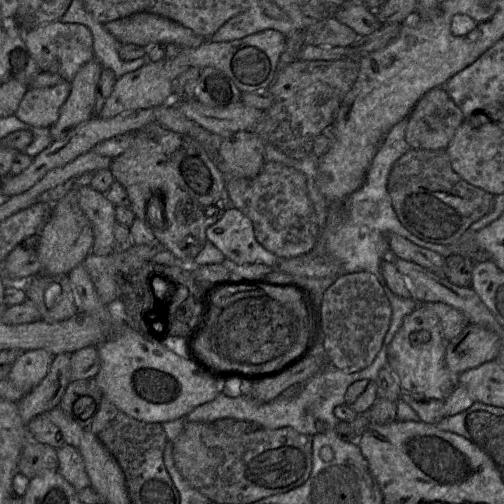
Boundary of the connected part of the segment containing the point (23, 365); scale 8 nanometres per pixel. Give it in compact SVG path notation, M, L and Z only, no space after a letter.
M44 349L19 354L8 368L8 378L21 391L29 392L46 376L53 357Z

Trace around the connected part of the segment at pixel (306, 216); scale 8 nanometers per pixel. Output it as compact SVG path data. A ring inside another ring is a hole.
M265 162L261 172L254 178L226 177L226 188L232 207L250 219L257 241L266 250L279 259L290 259L312 251L318 240L318 224L303 173L278 162Z

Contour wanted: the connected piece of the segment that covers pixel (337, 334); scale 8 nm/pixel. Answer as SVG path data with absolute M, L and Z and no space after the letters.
M369 272L340 276L324 293L321 304L323 348L327 363L346 373L370 366L390 327L392 308L384 287Z

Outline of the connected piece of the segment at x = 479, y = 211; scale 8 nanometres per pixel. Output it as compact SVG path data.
M410 149L394 164L388 193L403 227L417 238L449 246L494 207L494 195L462 179L452 168L446 150Z

